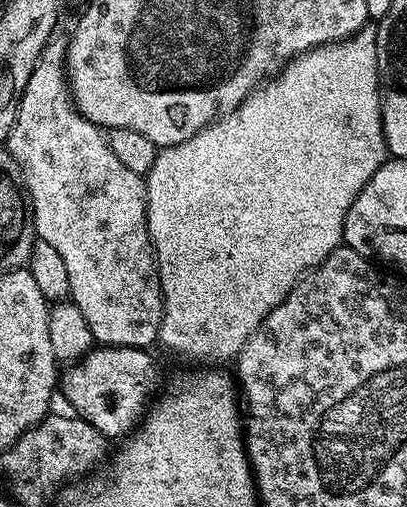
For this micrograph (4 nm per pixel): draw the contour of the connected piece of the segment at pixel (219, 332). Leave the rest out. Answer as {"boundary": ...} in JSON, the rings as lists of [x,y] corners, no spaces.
{"boundary":[[[367,24],[341,42],[329,42],[295,56],[280,74],[273,75],[251,91],[230,114],[222,114],[216,122],[179,144],[158,149],[155,164],[147,175],[145,191],[149,197],[149,239],[153,241],[153,252],[157,255],[157,271],[161,277],[161,295],[165,309],[159,328],[160,345],[165,345],[171,353],[178,354],[181,358],[197,362],[193,364],[225,364],[221,362],[228,358],[229,361],[236,359],[243,344],[247,344],[251,332],[255,332],[261,321],[289,295],[298,278],[342,245],[347,212],[355,196],[359,196],[367,180],[375,176],[375,172],[386,160],[385,133],[381,123],[381,80],[377,76],[377,28],[373,24]]]}

